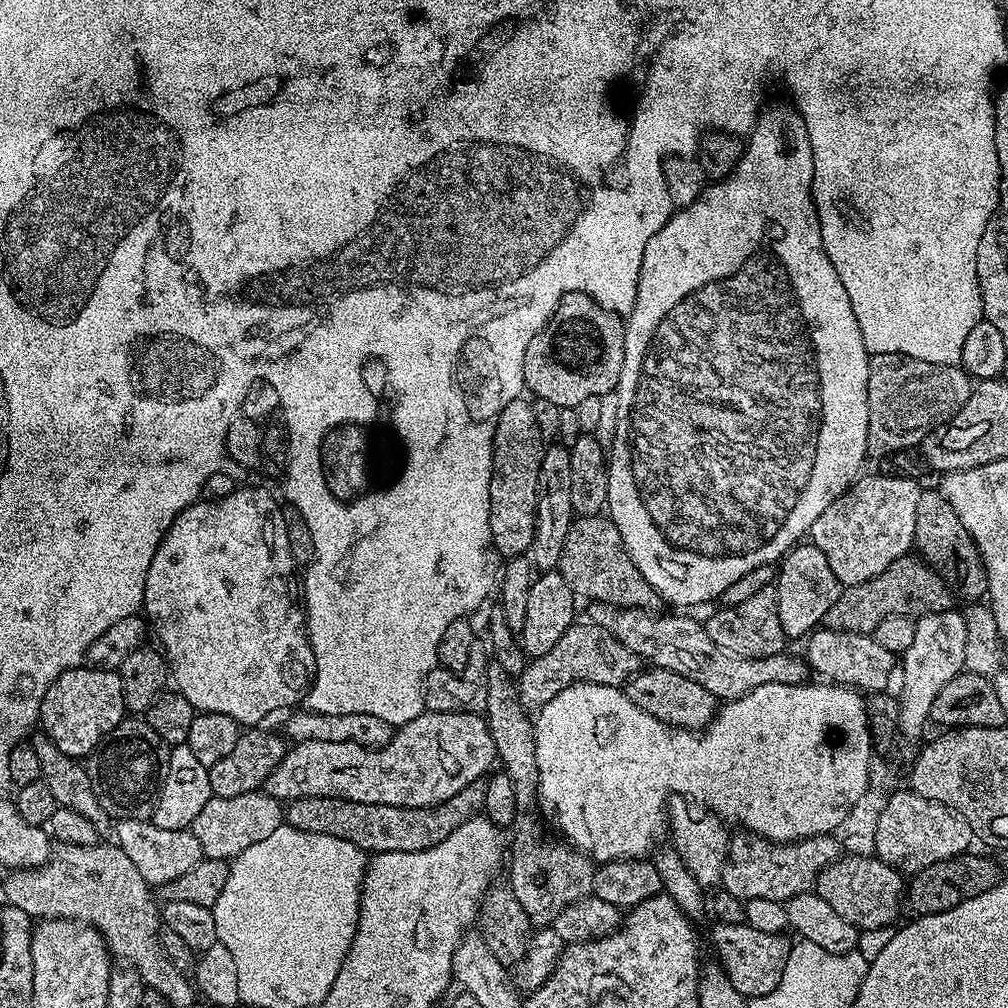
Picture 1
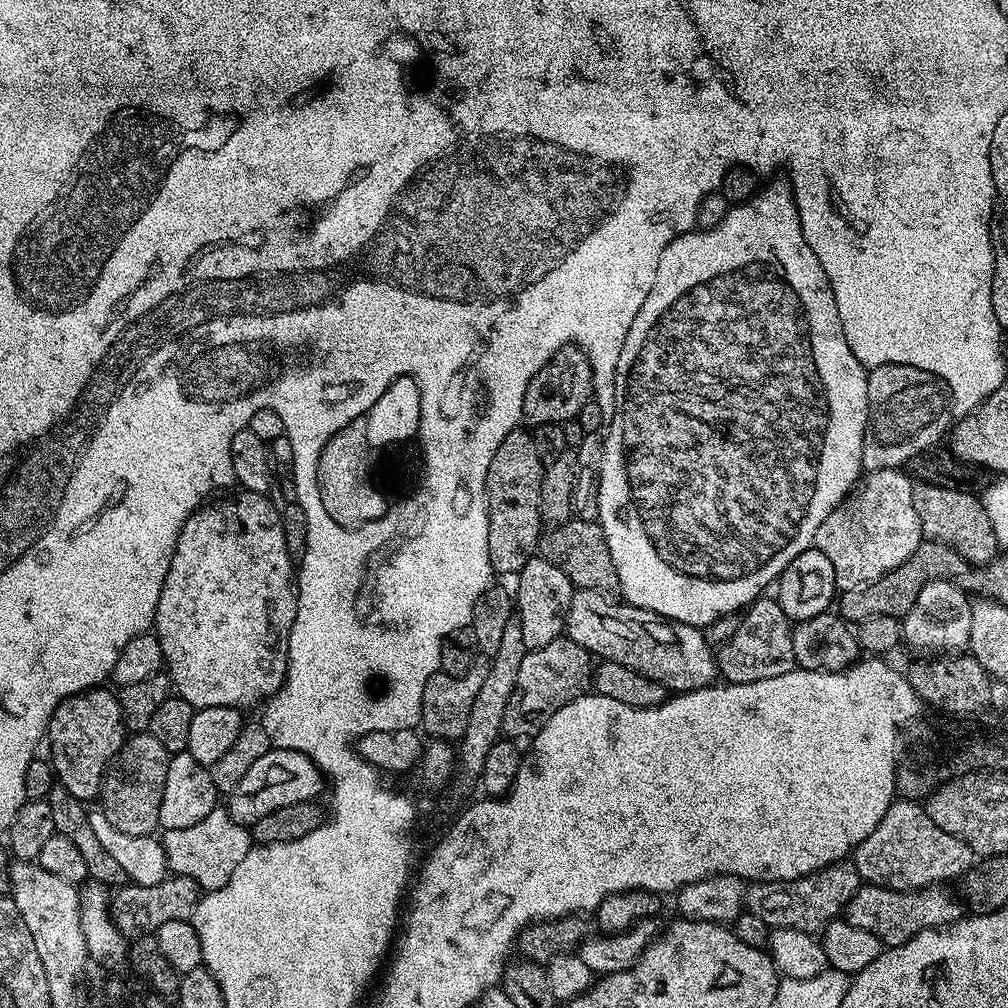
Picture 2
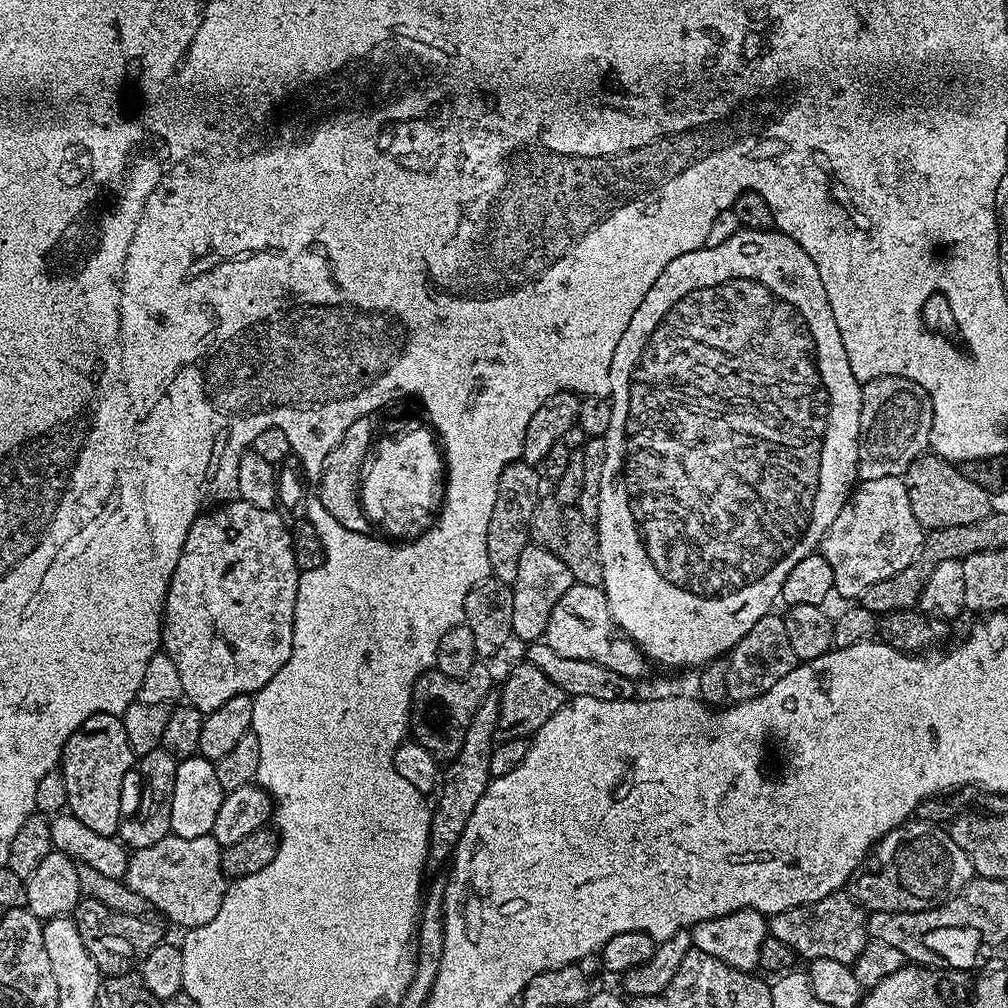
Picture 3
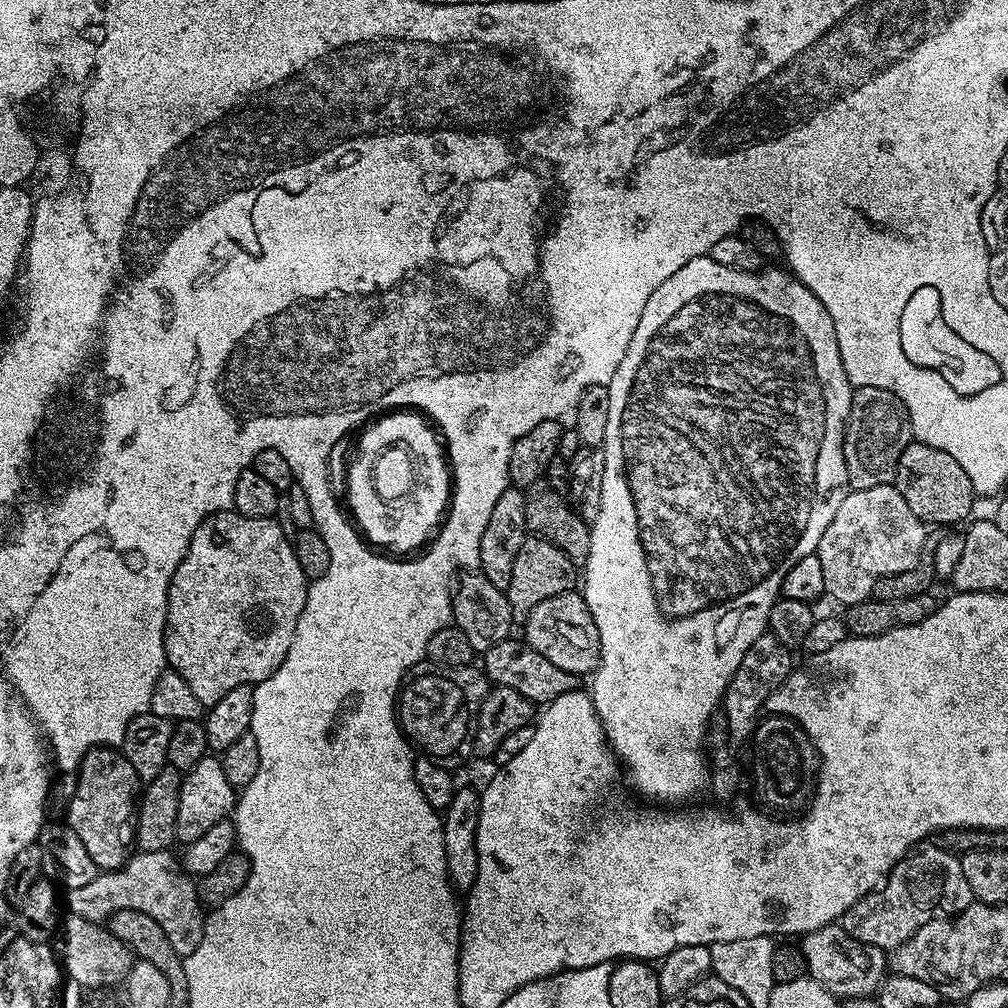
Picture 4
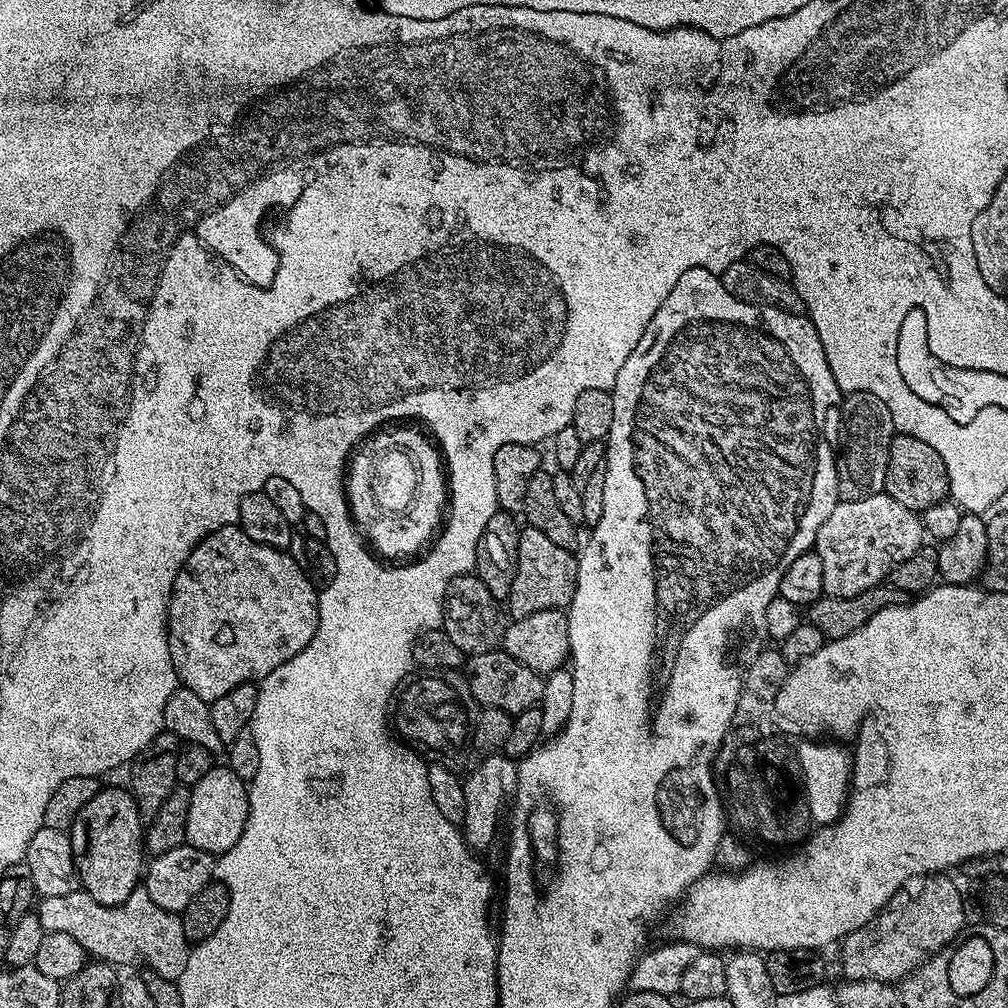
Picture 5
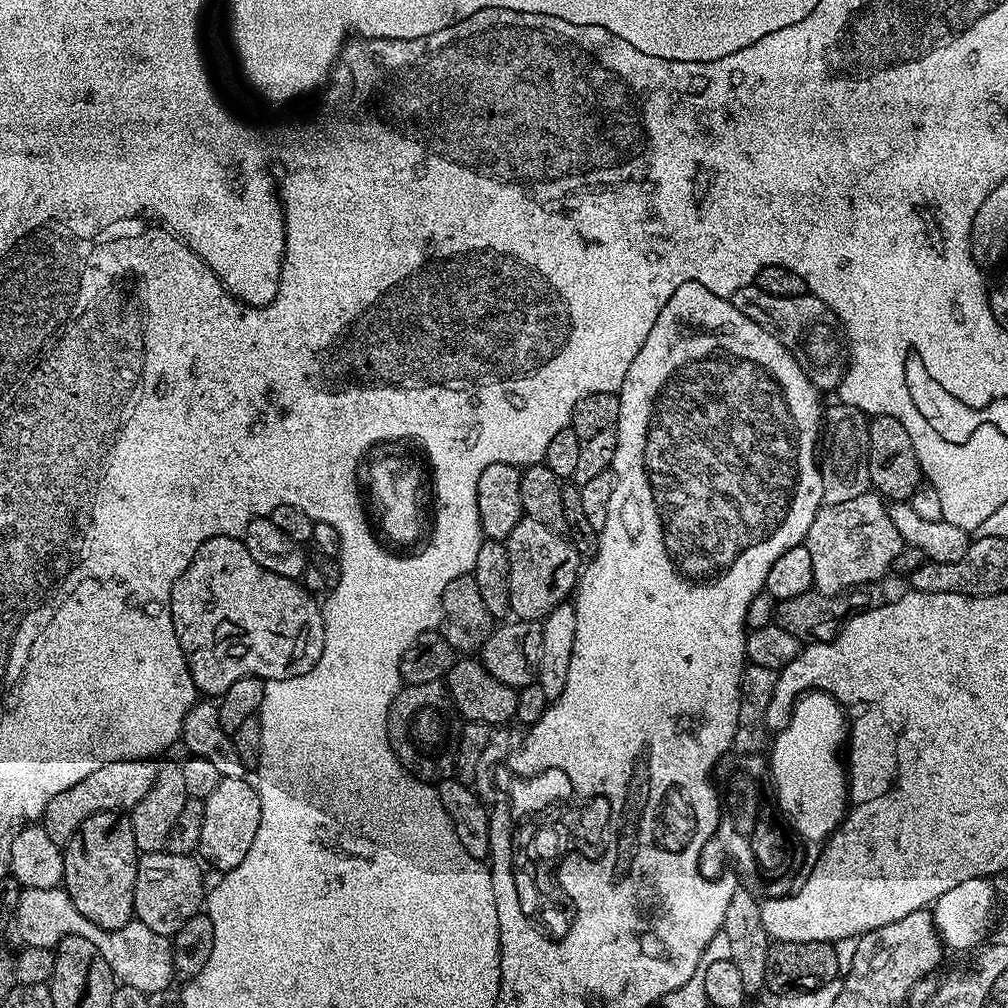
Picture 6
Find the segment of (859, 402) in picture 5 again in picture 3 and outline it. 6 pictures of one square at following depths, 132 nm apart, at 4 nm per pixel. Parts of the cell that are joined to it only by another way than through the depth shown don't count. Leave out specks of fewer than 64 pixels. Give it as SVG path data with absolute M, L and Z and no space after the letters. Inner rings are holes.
M901 376L869 380L860 389L860 437L856 475L860 480L903 477L905 470L930 448L932 400L918 382Z

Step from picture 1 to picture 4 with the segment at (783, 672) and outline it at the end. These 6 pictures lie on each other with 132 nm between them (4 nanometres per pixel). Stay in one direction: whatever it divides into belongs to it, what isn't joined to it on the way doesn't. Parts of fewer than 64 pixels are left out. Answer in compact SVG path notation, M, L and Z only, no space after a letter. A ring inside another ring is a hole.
M579 591L554 594L554 598L538 602L538 606L530 610L528 619L523 621L522 628L524 628L522 633L524 643L538 650L542 658L554 662L554 666L574 674L577 678L587 677L595 672L600 664L598 626L594 626L594 618Z

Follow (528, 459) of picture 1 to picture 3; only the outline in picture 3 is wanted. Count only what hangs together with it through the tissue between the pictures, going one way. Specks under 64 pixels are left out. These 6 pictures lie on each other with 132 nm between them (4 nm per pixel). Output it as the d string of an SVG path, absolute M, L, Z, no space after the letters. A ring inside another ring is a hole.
M523 459L507 464L498 478L498 498L494 498L494 514L490 514L486 554L490 558L491 575L509 586L518 578L518 558L530 543L530 518L542 498L540 480L541 473Z

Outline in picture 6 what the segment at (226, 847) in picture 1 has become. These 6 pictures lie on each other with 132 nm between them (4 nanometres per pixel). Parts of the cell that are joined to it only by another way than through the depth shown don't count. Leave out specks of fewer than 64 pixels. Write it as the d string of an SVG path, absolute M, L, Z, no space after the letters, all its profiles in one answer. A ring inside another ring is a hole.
M63 887L50 890L23 889L17 902L14 932L20 935L21 945L42 946L50 949L55 949L65 936L86 938L86 942L94 942L102 958L110 962L110 970L115 974L117 981L126 986L134 986L134 990L142 990L149 994L164 992L171 986L176 976L172 942L169 937L154 934L150 926L146 926L135 918L118 930L109 932L102 930L94 926L94 922L78 914L78 906L70 902L70 894L64 891Z

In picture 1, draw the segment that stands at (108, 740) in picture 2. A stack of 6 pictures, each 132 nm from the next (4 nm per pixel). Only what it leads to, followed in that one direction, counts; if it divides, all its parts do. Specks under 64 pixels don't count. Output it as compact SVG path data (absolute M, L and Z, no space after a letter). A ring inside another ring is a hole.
M81 666L67 668L55 682L48 687L42 698L39 727L62 754L77 758L87 758L95 748L126 718L122 698L122 678L119 671Z

